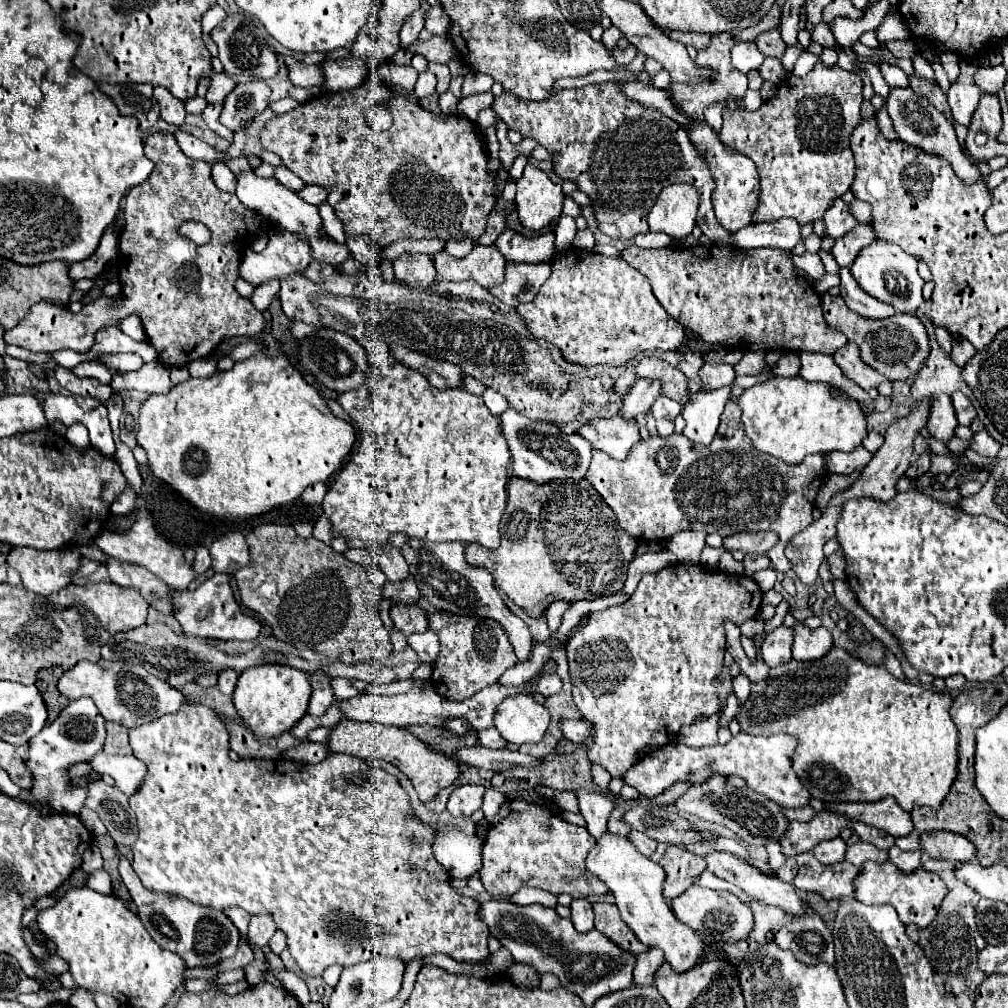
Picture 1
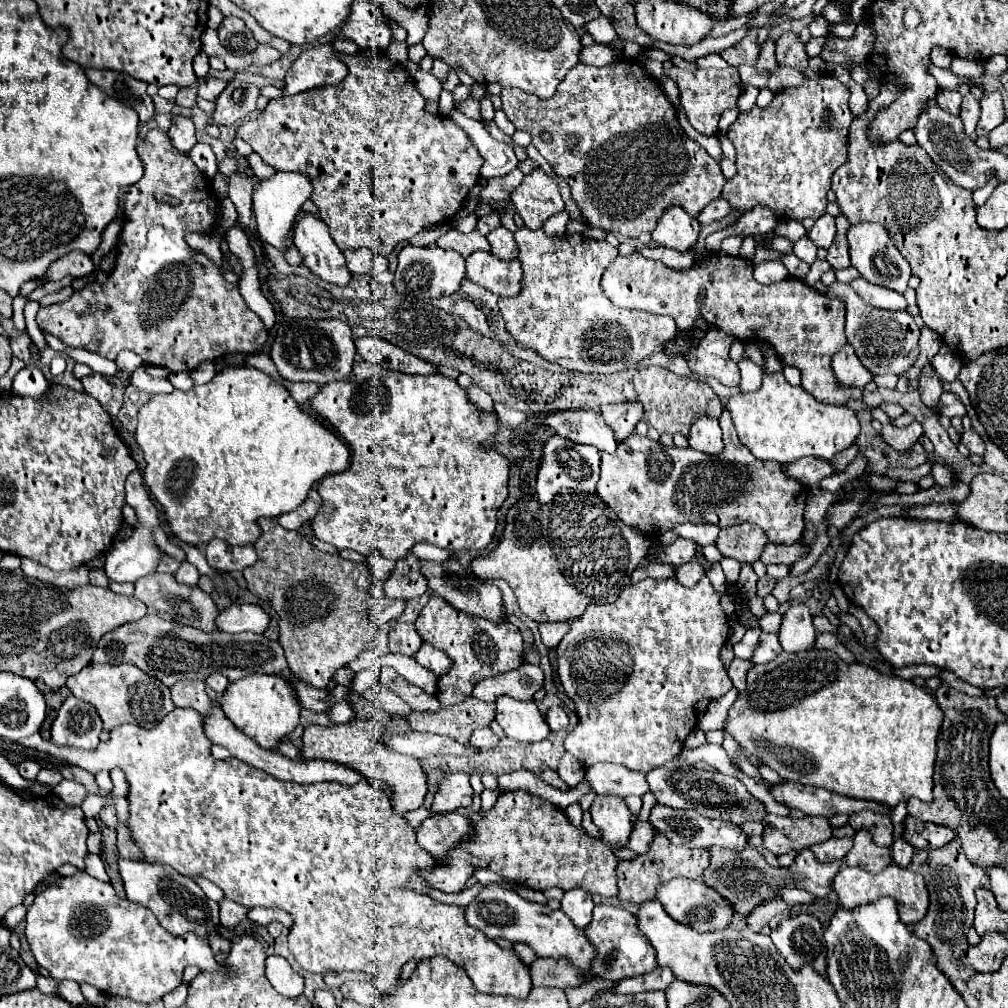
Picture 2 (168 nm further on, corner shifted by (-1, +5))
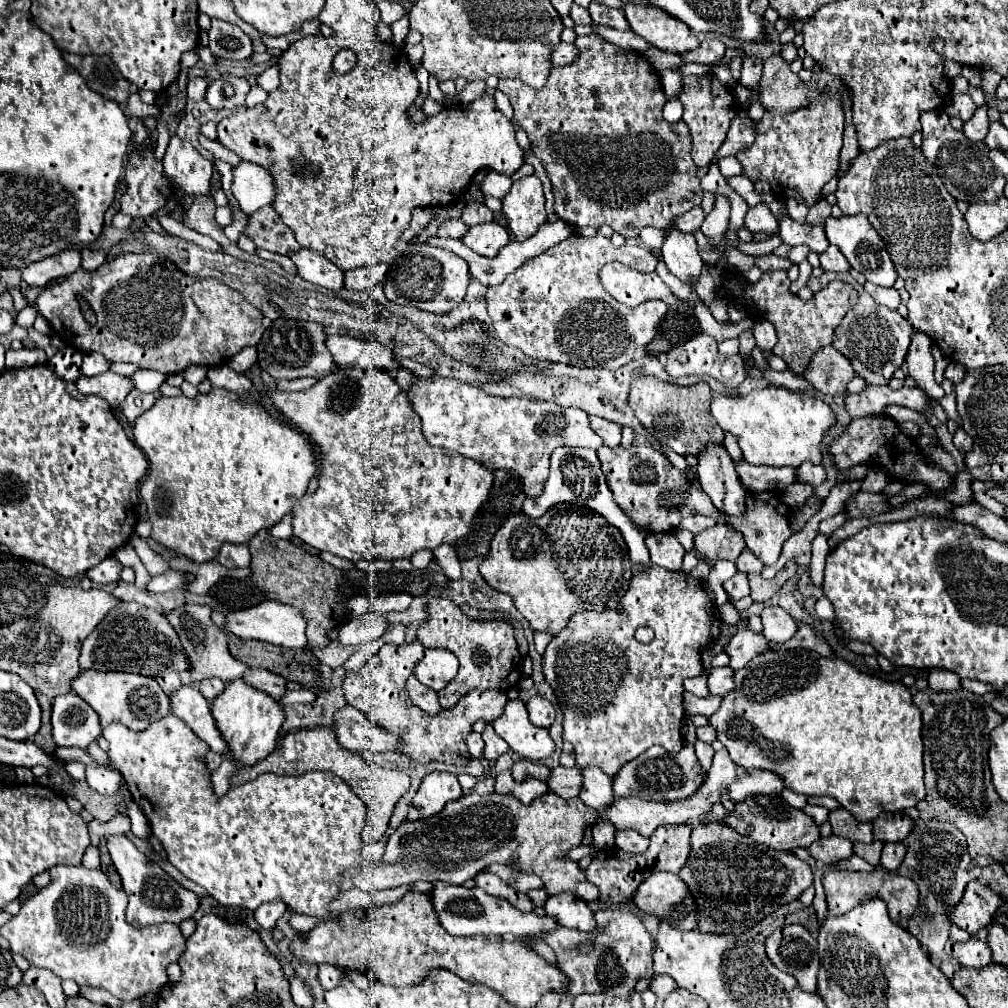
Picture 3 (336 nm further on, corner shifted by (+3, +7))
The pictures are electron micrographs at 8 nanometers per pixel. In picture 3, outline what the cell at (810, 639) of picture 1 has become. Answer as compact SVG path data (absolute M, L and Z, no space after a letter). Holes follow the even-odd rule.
M771 605L765 607L761 619L763 619L763 635L767 641L785 643L797 631L795 619L781 607L771 607Z

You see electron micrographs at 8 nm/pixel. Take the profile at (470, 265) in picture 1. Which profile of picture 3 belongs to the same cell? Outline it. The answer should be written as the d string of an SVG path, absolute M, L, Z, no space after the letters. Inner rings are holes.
M447 219L439 225L439 231L437 235L439 237L453 237L453 239L461 239L465 233L467 233L467 225L461 223L461 219Z

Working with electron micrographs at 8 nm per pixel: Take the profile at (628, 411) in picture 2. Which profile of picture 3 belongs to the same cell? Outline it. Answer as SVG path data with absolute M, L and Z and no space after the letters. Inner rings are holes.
M591 417L591 429L603 439L605 447L617 447L621 441L621 425L605 421L601 417Z

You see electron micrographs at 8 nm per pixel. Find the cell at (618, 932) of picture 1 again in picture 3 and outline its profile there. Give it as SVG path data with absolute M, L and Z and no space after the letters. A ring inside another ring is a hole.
M601 909L595 913L597 929L593 933L581 933L575 929L567 927L557 927L553 931L547 931L545 935L535 935L535 939L545 941L559 959L559 969L569 975L569 995L575 997L579 993L607 993L613 997L629 997L635 991L635 983L639 977L649 977L653 975L653 939L643 927L643 923L631 913L631 911L621 911L621 909ZM585 939L593 939L595 947L581 947Z

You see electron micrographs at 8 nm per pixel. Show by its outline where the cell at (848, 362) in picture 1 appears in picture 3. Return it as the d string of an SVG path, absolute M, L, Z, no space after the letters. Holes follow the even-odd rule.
M827 345L821 351L815 351L803 377L813 385L815 391L823 395L843 395L847 383L855 377L855 373L849 359Z

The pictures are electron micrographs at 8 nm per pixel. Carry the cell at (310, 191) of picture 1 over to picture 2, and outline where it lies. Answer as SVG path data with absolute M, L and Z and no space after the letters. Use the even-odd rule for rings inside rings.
M275 173L271 179L263 179L253 191L253 215L257 221L257 231L261 241L273 245L279 251L289 251L289 233L293 229L293 219L299 213L301 205L311 199L313 185L309 177L301 173Z

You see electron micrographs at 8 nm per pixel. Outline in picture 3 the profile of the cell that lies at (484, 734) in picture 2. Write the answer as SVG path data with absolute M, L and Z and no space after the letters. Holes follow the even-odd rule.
M471 733L465 743L467 743L469 755L471 755L473 759L477 759L477 757L483 753L483 739L481 739L481 733Z

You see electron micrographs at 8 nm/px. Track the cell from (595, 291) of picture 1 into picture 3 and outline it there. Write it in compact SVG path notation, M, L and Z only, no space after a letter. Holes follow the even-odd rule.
M571 235L539 257L525 261L501 285L487 291L487 309L499 339L523 349L527 355L557 363L607 369L619 369L629 363L637 349L651 343L667 307L661 301L637 307L619 305L601 287L597 275L605 263L614 261L644 273L655 271L658 263L651 251L635 245L615 249L603 235L593 239Z

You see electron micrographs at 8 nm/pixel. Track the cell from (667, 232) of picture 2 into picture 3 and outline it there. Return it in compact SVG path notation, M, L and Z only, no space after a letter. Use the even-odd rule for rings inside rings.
M667 231L667 239L661 249L661 259L665 261L667 269L679 277L685 285L691 285L703 267L703 261L697 253L695 237L681 231Z

